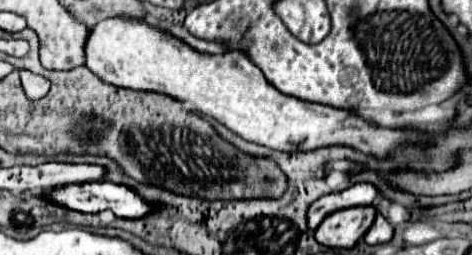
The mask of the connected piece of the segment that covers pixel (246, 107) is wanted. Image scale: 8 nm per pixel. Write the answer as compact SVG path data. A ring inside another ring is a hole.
M107 19L101 21L97 27L91 29L91 39L87 39L87 67L105 83L115 85L115 87L127 87L127 89L137 89L137 91L157 91L157 93L167 93L169 97L175 97L177 101L191 103L201 111L203 115L209 115L235 131L239 137L245 141L265 145L269 149L277 151L313 151L315 147L327 147L331 143L347 143L367 155L373 155L377 159L387 157L393 153L395 145L403 141L417 141L421 139L415 131L399 131L399 129L385 129L379 127L371 121L365 121L357 115L351 115L349 111L339 111L333 107L323 107L317 103L303 103L301 99L291 99L285 95L279 95L275 87L263 79L263 73L255 63L249 59L245 51L231 51L225 55L207 55L199 53L187 43L163 33L157 27L151 27L145 21L137 19Z

